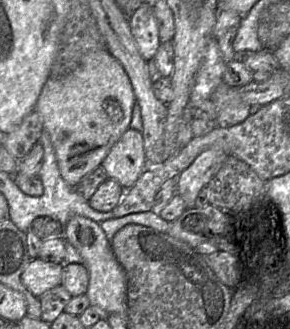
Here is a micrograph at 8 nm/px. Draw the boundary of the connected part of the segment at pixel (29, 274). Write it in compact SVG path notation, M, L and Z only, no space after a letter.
M31 259L21 274L21 282L35 297L61 285L62 264Z

